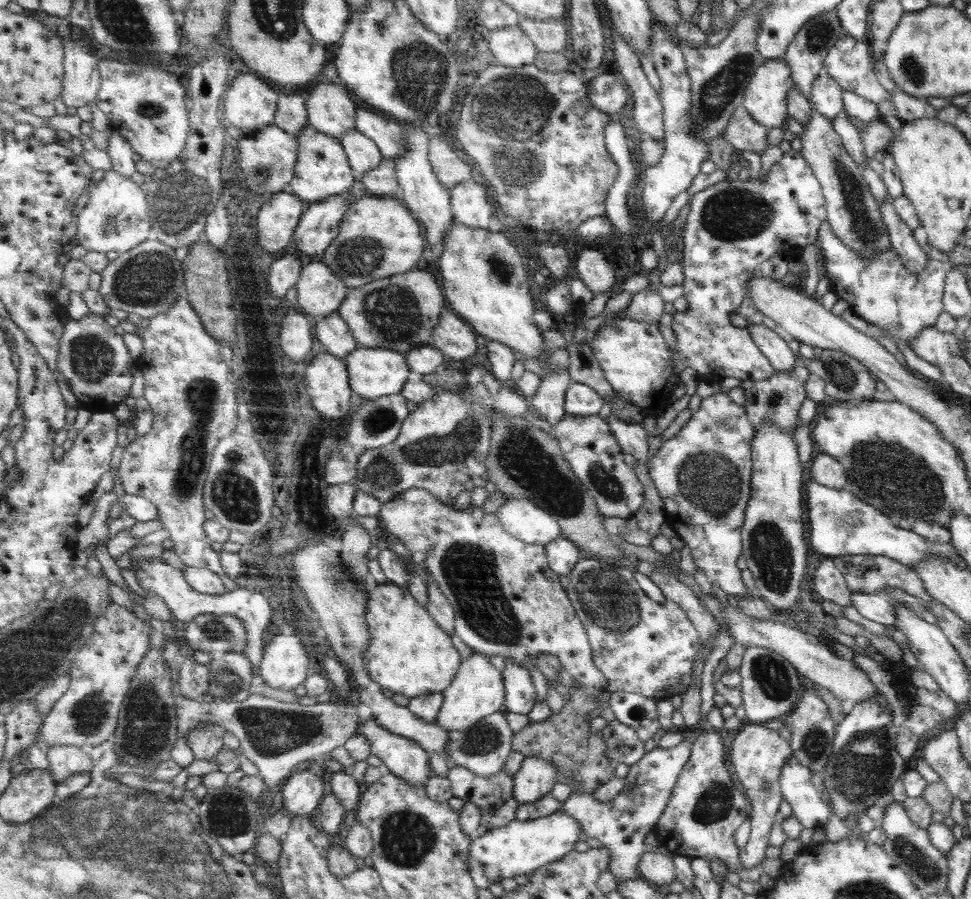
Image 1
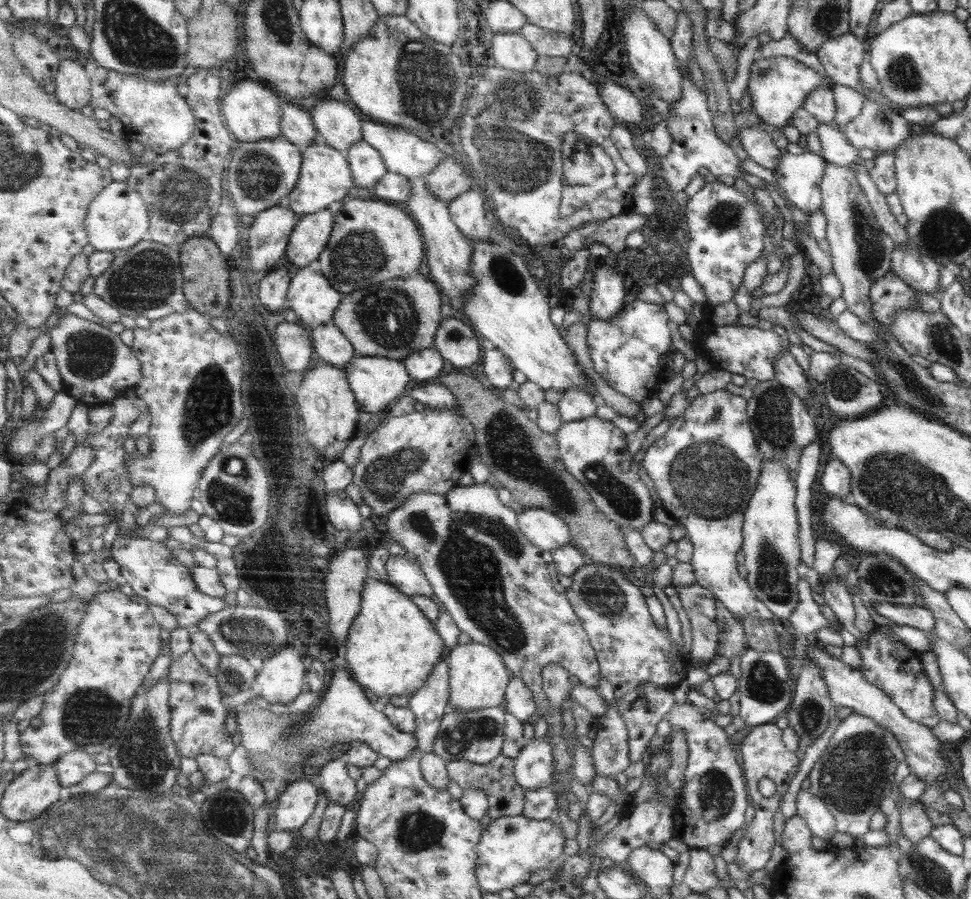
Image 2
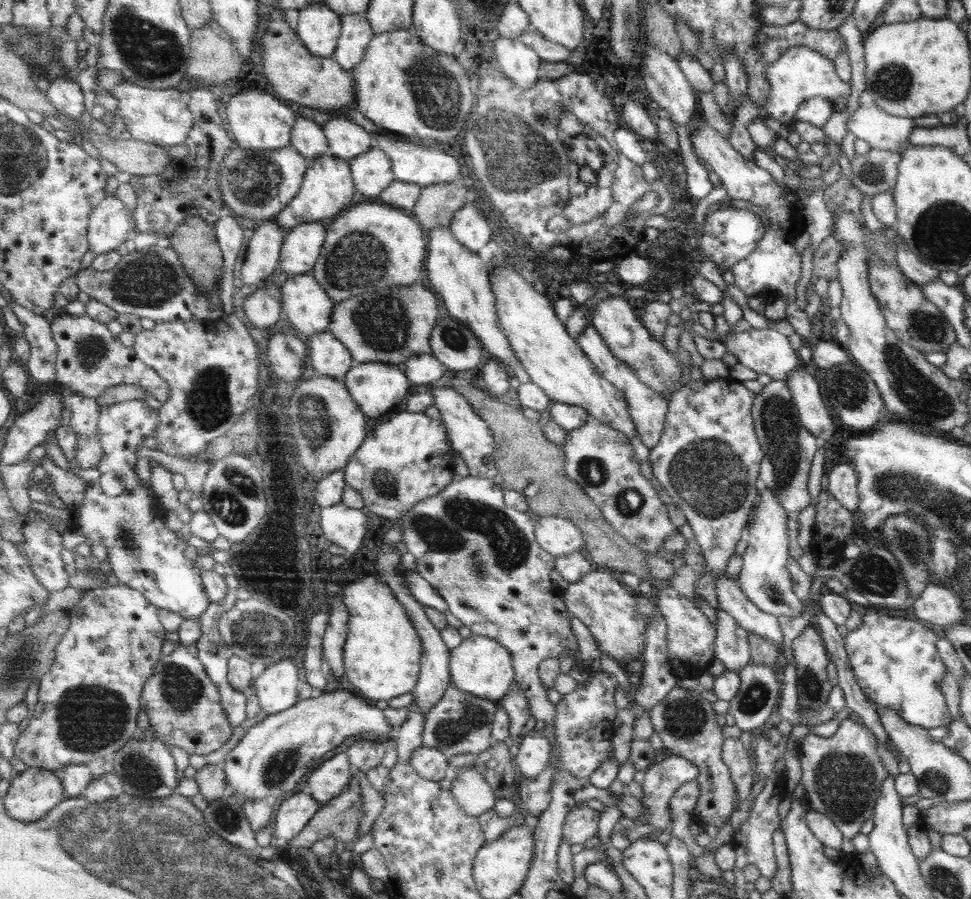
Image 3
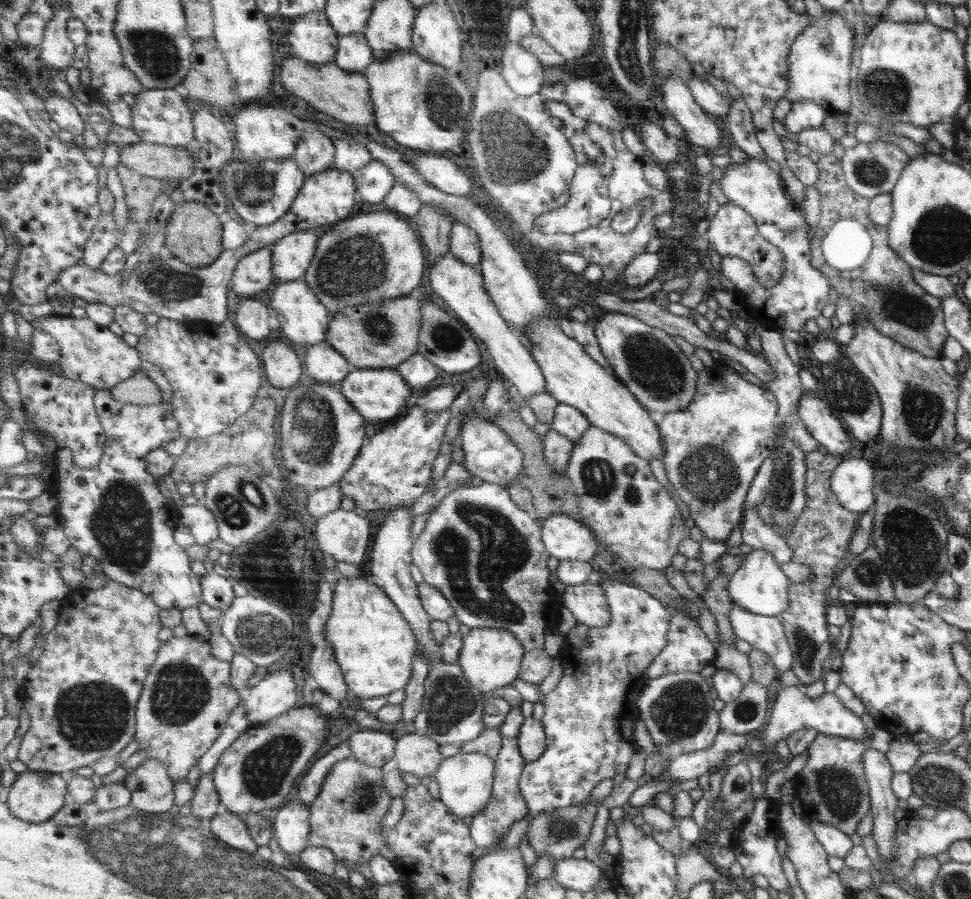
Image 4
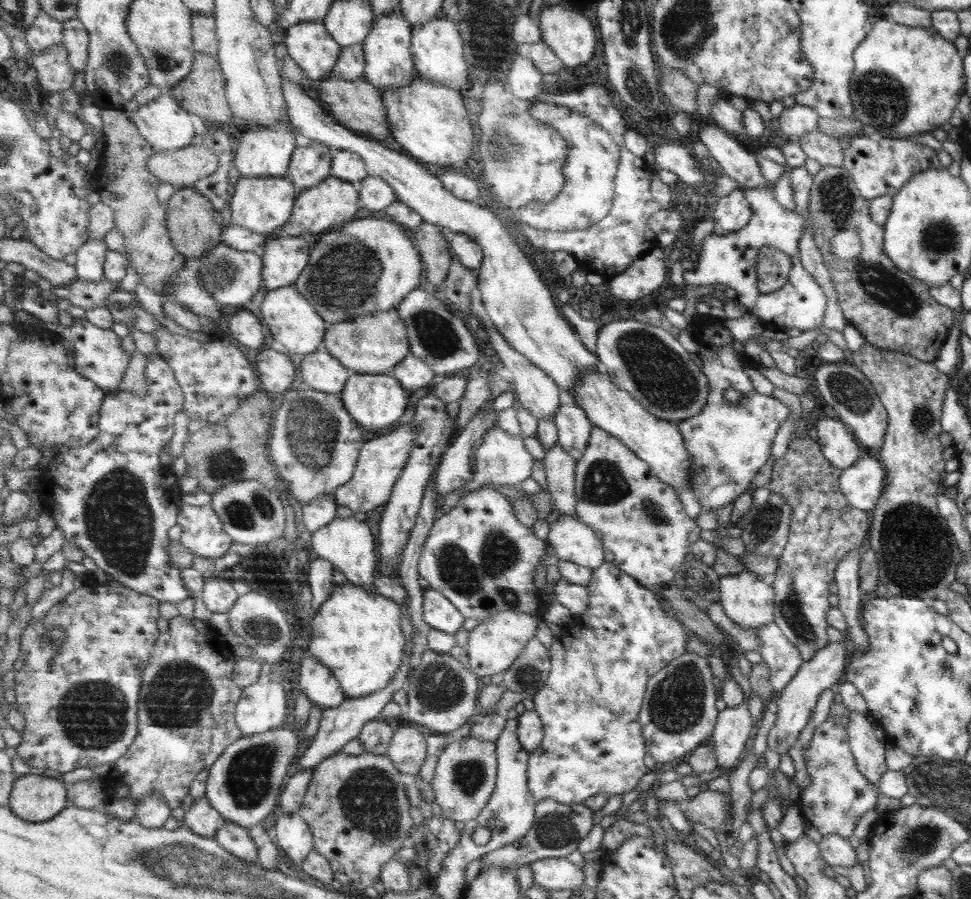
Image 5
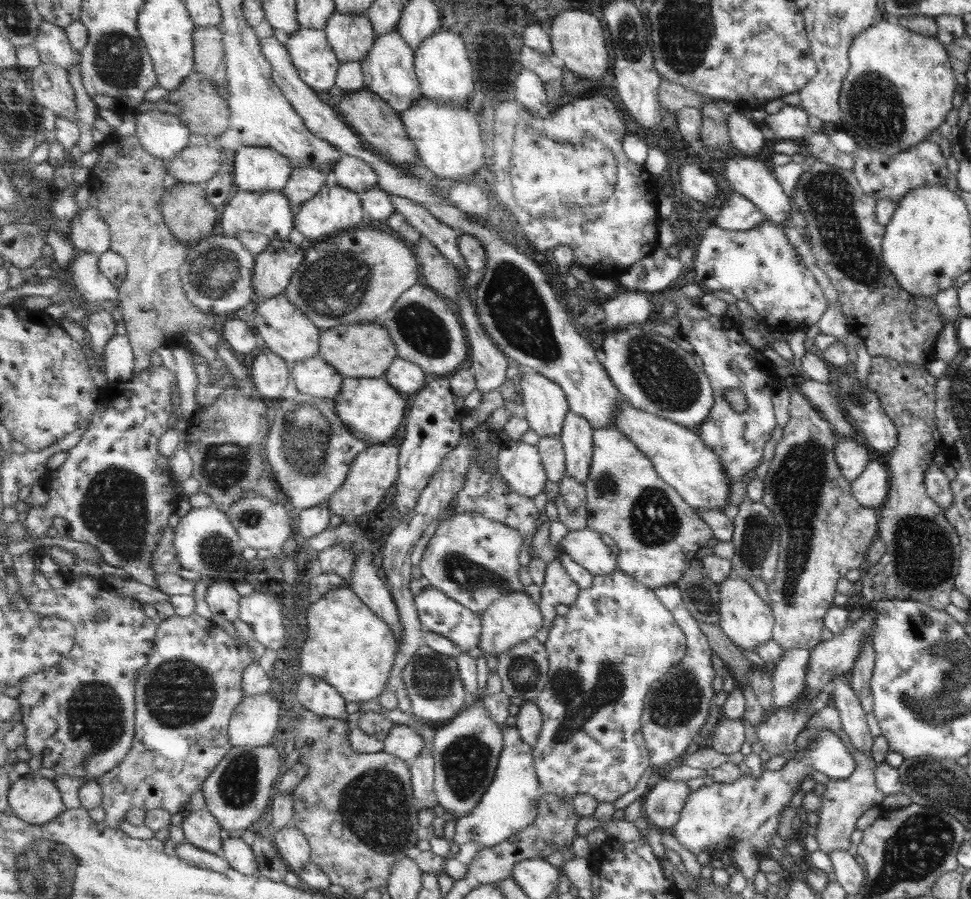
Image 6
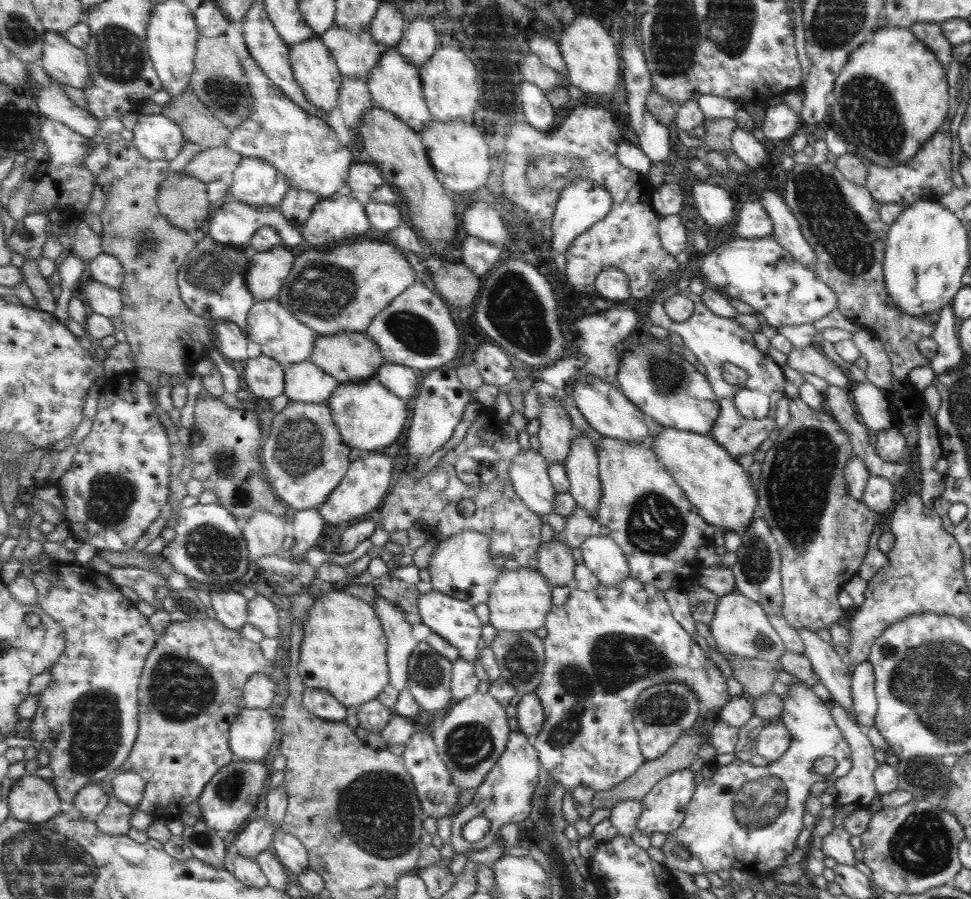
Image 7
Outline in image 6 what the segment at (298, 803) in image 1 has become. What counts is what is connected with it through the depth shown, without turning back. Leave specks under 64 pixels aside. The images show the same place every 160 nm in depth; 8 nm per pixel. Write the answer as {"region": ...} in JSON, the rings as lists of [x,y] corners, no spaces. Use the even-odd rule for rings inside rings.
{"region":[[[292,825],[282,828],[274,834],[272,841],[295,874],[312,861],[310,842],[300,828]]]}

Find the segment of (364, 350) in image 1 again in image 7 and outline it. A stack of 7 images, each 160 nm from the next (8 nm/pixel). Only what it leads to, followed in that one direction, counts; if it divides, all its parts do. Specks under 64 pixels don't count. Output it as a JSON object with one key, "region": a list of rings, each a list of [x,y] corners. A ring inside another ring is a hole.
{"region":[[[376,376],[349,383],[340,383],[327,401],[343,440],[357,453],[389,451],[405,430],[409,416],[407,403],[391,392]]]}

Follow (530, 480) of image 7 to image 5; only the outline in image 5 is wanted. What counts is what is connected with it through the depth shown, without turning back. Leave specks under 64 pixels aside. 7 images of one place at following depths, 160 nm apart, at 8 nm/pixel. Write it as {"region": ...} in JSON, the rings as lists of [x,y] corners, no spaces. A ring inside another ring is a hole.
{"region":[[[491,427],[484,434],[481,442],[475,448],[475,472],[473,480],[467,482],[465,486],[459,490],[454,490],[442,499],[441,507],[437,507],[437,518],[447,514],[453,507],[458,505],[460,498],[464,497],[467,492],[473,492],[486,485],[509,485],[518,487],[523,480],[531,478],[531,470],[533,470],[533,456],[527,452],[525,444],[523,444],[522,436],[511,436],[501,427]]]}

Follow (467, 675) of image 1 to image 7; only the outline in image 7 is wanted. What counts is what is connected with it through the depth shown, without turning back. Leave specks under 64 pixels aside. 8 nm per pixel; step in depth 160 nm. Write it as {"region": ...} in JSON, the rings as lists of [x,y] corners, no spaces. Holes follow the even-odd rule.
{"region":[[[520,566],[517,570],[503,570],[503,574],[495,583],[487,602],[490,611],[490,624],[497,632],[535,631],[544,628],[547,616],[554,605],[552,586],[546,576],[538,570]]]}

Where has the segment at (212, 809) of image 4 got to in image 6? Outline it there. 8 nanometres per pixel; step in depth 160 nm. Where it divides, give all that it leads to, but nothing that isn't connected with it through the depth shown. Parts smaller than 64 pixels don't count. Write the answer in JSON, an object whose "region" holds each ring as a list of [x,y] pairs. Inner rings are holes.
{"region":[[[191,810],[184,818],[182,830],[187,841],[197,845],[199,848],[207,849],[209,852],[224,856],[223,852],[223,827],[219,824],[218,818],[215,818],[211,811]]]}

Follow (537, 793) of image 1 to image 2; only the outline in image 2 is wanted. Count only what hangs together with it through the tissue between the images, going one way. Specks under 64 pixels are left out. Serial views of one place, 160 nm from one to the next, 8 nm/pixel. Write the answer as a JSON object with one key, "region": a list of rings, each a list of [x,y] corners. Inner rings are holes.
{"region":[[[531,739],[516,758],[517,782],[526,790],[551,786],[555,775],[554,748],[547,739]]]}

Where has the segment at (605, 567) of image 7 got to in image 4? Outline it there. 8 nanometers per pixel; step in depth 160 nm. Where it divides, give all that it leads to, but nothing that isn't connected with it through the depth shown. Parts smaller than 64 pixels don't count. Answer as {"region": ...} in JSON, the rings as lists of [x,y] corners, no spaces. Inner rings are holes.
{"region":[[[554,515],[545,519],[542,538],[547,552],[559,562],[581,560],[591,563],[599,550],[594,532],[584,522],[568,515]]]}

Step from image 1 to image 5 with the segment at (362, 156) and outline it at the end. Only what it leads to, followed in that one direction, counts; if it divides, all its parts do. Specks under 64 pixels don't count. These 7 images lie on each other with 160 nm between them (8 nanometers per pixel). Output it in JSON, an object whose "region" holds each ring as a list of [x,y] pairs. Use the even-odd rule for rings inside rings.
{"region":[[[370,175],[362,180],[360,187],[360,199],[368,212],[385,211],[398,197],[393,187],[381,177]]]}

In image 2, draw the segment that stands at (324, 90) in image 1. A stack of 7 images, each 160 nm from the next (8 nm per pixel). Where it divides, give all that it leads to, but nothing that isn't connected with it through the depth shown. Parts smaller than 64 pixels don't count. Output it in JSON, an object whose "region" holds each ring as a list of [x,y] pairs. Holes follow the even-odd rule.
{"region":[[[326,97],[315,101],[315,106],[309,109],[319,134],[333,148],[347,154],[355,143],[364,140],[363,115],[357,108],[350,108],[345,102]]]}

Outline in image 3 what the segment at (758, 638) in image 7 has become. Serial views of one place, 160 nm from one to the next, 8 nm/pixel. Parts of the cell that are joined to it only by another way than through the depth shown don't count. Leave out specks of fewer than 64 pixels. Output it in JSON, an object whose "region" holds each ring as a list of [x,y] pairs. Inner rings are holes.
{"region":[[[758,490],[757,508],[750,516],[749,532],[745,535],[747,548],[741,556],[743,564],[737,581],[749,600],[761,612],[771,614],[773,617],[783,616],[799,618],[802,612],[801,602],[792,591],[789,573],[787,572],[787,554],[789,540],[787,539],[787,515],[771,490]]]}

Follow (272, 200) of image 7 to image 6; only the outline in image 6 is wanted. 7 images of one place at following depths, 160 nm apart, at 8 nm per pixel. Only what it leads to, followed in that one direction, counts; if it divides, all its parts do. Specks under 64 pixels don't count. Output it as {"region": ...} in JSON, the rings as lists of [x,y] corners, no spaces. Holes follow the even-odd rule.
{"region":[[[251,145],[235,152],[233,174],[239,190],[251,192],[283,191],[294,168],[286,156],[269,147]]]}

